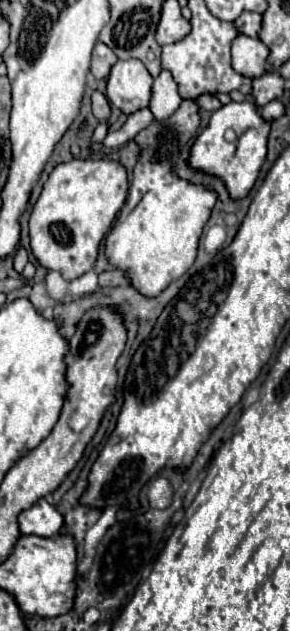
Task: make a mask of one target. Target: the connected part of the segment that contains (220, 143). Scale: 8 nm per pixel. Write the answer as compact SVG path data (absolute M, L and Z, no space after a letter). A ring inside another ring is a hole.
M252 100L230 102L210 114L208 126L196 136L196 140L190 148L188 164L190 164L190 168L202 170L210 176L218 176L224 182L232 200L244 198L252 190L252 186L260 174L260 166L266 158L264 146L268 140L268 132L270 132L270 124L258 114L256 106L252 106ZM228 128L232 128L236 132L234 142L224 140L224 132Z

